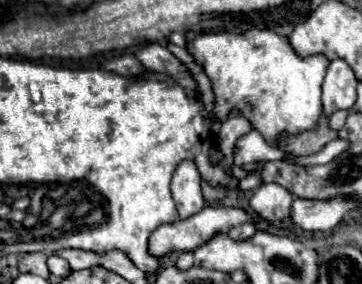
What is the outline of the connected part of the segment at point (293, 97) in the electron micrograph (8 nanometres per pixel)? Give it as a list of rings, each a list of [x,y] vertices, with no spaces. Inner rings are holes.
[[[250,29],[242,35],[228,33],[226,45],[228,71],[222,73],[222,79],[212,83],[214,87],[220,87],[216,89],[216,117],[220,121],[226,119],[230,109],[240,109],[270,145],[276,145],[274,139],[282,131],[300,133],[316,125],[322,109],[322,81],[330,63],[324,55],[306,59],[296,57],[288,39],[268,29]]]

